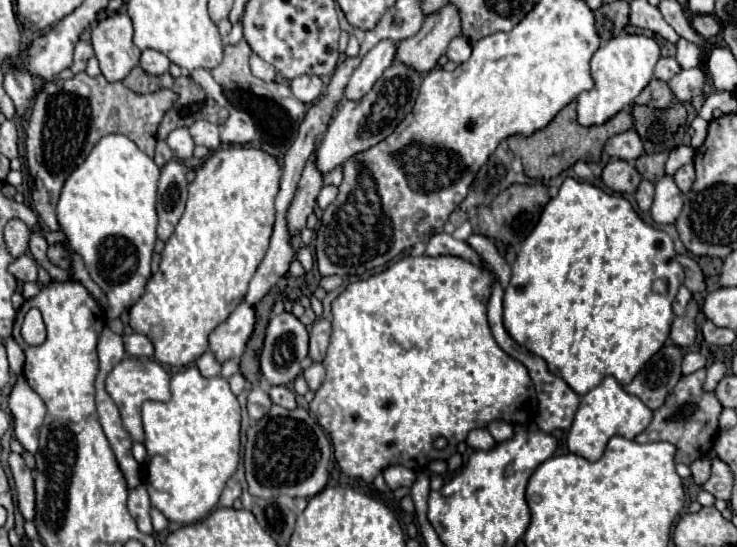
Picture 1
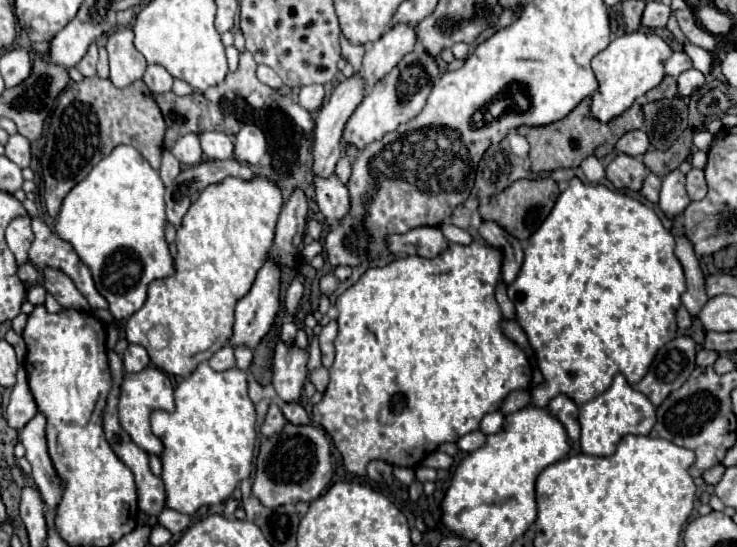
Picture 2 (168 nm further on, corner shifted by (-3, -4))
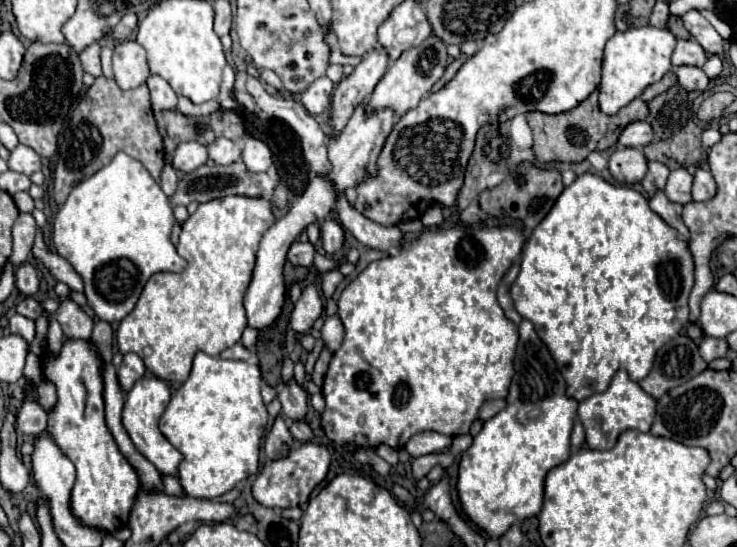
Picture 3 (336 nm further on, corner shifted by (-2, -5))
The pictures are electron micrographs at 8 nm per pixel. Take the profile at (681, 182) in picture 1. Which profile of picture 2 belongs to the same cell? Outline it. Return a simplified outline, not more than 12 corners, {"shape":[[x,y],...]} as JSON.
{"shape":[[691,168],[687,174],[687,194],[701,200],[707,194],[705,172]]}

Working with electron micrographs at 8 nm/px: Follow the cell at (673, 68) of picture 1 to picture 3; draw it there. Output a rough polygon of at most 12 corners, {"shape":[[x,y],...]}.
{"shape":[[678,41],[672,65],[702,67],[704,49],[694,41]]}

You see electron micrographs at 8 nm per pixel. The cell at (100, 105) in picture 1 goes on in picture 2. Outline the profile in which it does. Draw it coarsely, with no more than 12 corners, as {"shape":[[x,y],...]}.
{"shape":[[143,80],[71,82],[47,126],[45,206],[115,146],[159,170],[165,122]]}

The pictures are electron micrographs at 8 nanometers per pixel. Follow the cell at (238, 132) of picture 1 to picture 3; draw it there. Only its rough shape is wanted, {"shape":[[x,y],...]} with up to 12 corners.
{"shape":[[244,137],[242,161],[254,173],[268,171],[272,155],[266,143]]}

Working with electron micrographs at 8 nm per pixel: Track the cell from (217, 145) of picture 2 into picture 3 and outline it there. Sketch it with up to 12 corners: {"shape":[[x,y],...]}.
{"shape":[[226,137],[208,147],[208,157],[216,165],[240,159],[240,145]]}

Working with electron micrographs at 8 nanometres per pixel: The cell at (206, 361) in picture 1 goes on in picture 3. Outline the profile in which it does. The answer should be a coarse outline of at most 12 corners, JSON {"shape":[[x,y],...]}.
{"shape":[[240,343],[222,351],[222,359],[248,359],[250,351]]}

